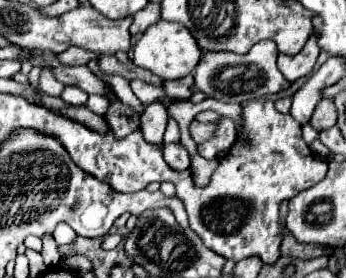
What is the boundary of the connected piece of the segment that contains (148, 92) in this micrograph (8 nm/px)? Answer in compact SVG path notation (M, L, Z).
M131 81L129 85L135 96L146 106L156 100L161 101L165 107L169 107L173 103L173 99L169 99L161 87L153 87L143 81Z

